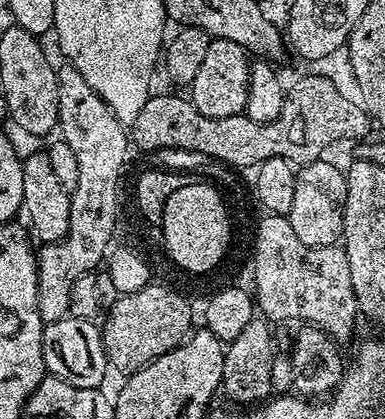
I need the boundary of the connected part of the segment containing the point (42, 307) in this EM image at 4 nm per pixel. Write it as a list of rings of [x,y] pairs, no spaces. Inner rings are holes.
[[[68,63],[57,66],[58,90],[60,91],[60,103],[58,104],[58,129],[61,140],[72,147],[76,154],[76,164],[80,167],[80,179],[76,179],[76,188],[70,195],[70,218],[68,219],[68,233],[59,241],[45,242],[37,250],[38,258],[38,310],[46,325],[56,323],[64,319],[70,312],[72,303],[72,286],[76,279],[80,279],[85,273],[94,273],[99,268],[102,256],[106,253],[106,244],[112,242],[119,228],[120,217],[118,217],[118,180],[122,177],[122,168],[126,165],[126,141],[128,145],[127,126],[121,125],[112,115],[112,109],[88,83],[84,83],[84,75],[76,71]]]

